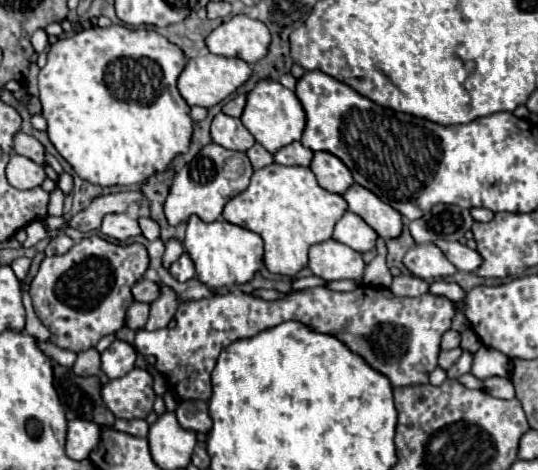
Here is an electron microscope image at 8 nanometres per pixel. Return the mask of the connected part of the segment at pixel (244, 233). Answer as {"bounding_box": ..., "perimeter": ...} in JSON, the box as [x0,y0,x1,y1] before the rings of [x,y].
{"bounding_box":[184,215,264,291],"perimeter":[[[196,215],[188,219],[184,249],[194,261],[196,275],[210,291],[218,291],[230,285],[242,285],[254,279],[254,273],[264,265],[262,263],[262,237],[250,229],[232,225],[224,219],[214,223],[204,223]]]}

